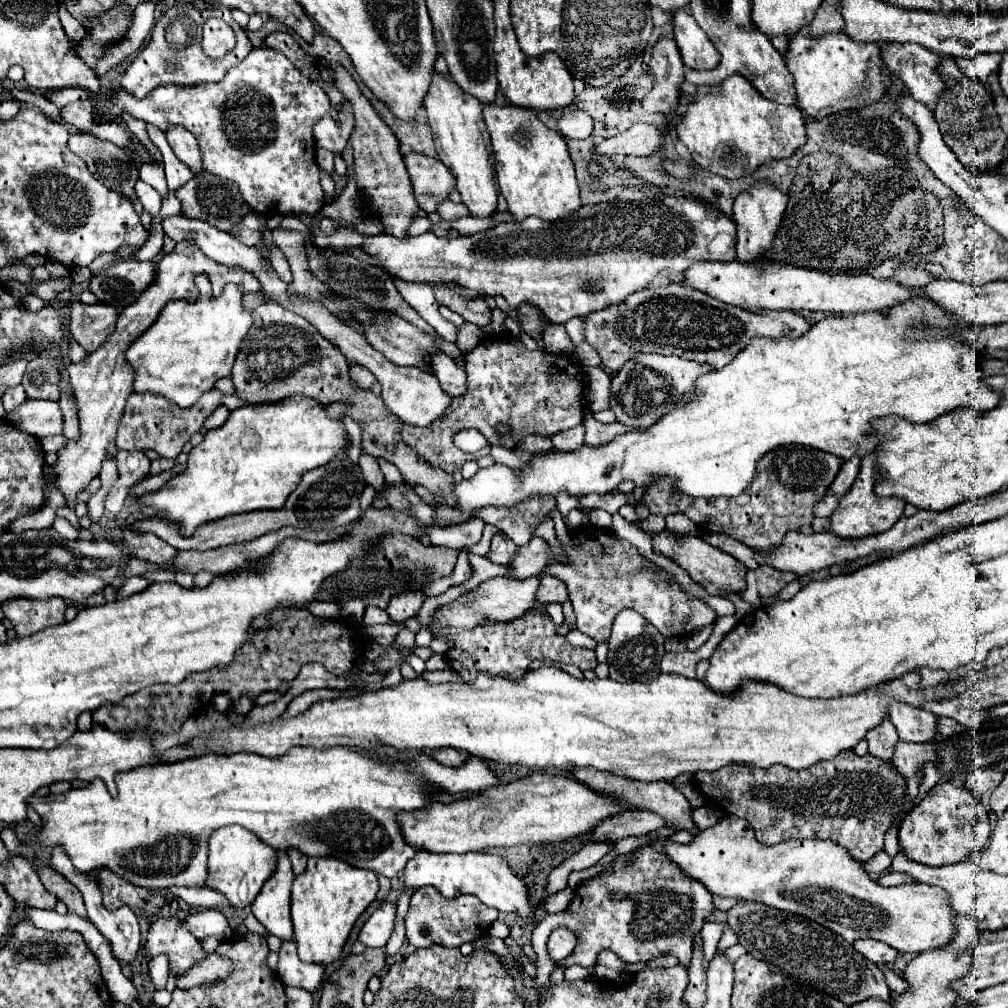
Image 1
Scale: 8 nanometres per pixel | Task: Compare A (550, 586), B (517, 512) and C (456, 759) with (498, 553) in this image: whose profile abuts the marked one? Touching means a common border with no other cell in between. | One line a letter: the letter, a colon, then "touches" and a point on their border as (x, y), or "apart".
A: apart
B: touches (512, 540)
C: apart

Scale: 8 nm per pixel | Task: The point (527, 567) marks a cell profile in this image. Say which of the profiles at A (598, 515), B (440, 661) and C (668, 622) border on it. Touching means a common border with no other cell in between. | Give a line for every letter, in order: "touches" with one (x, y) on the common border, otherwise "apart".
A: apart
B: apart
C: touches (546, 559)

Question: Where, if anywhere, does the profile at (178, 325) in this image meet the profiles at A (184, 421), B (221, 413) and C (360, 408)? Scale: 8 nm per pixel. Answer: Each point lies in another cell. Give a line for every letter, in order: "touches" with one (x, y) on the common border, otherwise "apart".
A: touches (171, 400)
B: apart
C: touches (241, 341)

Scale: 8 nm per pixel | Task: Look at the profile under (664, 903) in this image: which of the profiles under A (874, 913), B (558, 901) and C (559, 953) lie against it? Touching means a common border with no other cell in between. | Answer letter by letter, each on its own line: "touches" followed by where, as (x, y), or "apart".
A: touches (687, 876)
B: touches (562, 910)
C: touches (570, 952)

